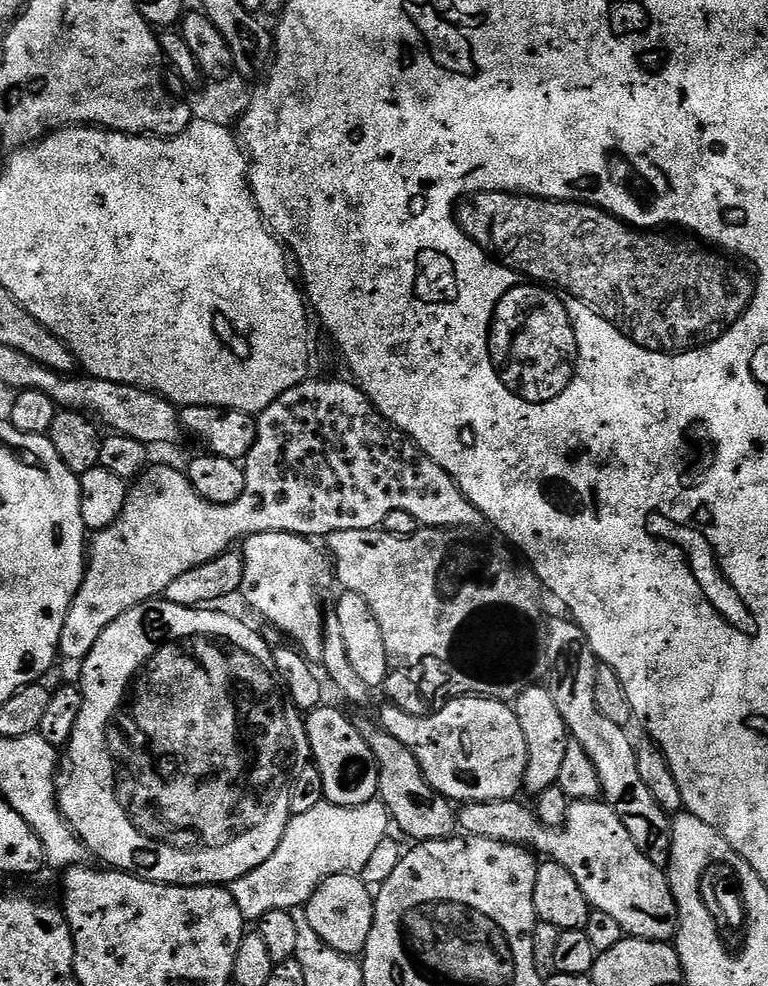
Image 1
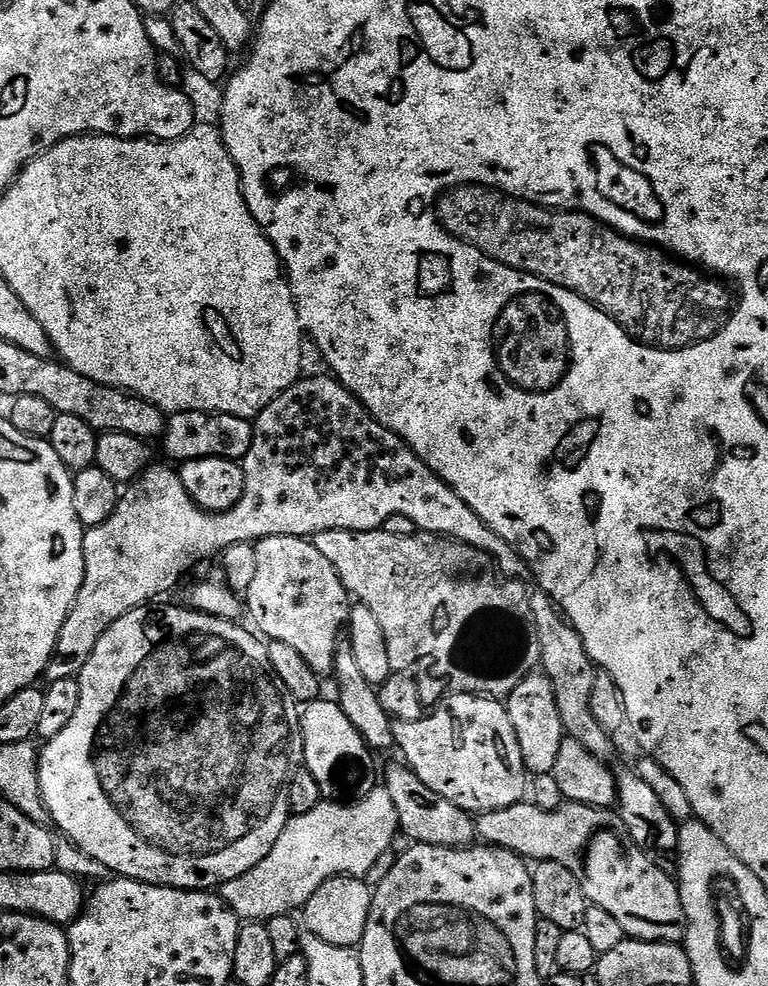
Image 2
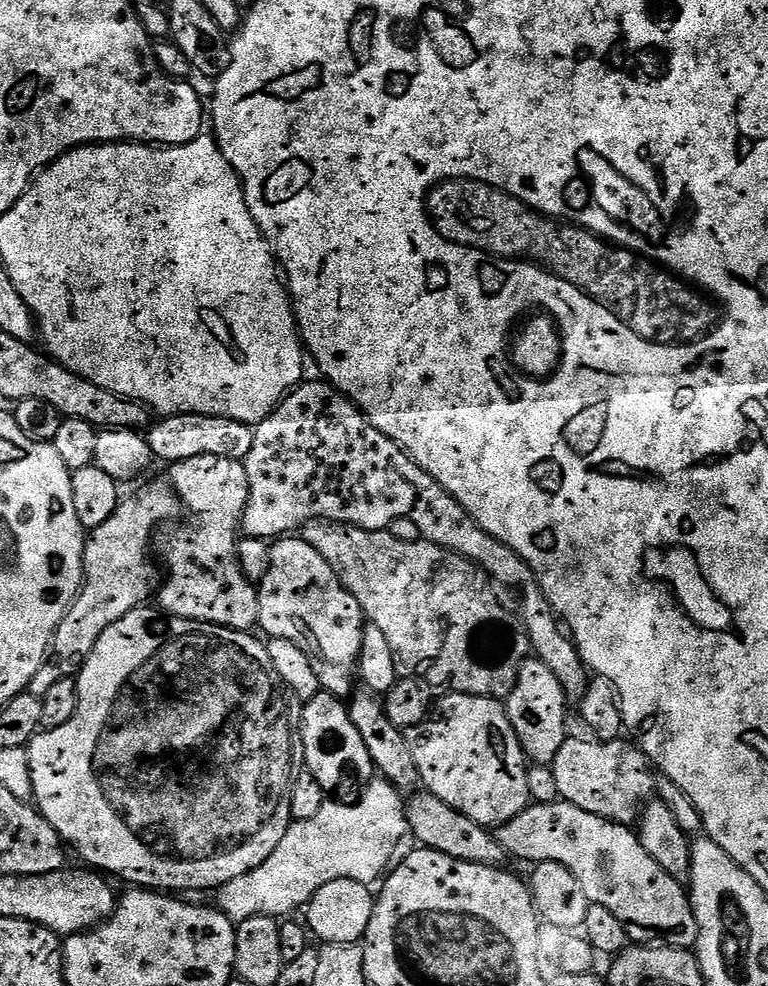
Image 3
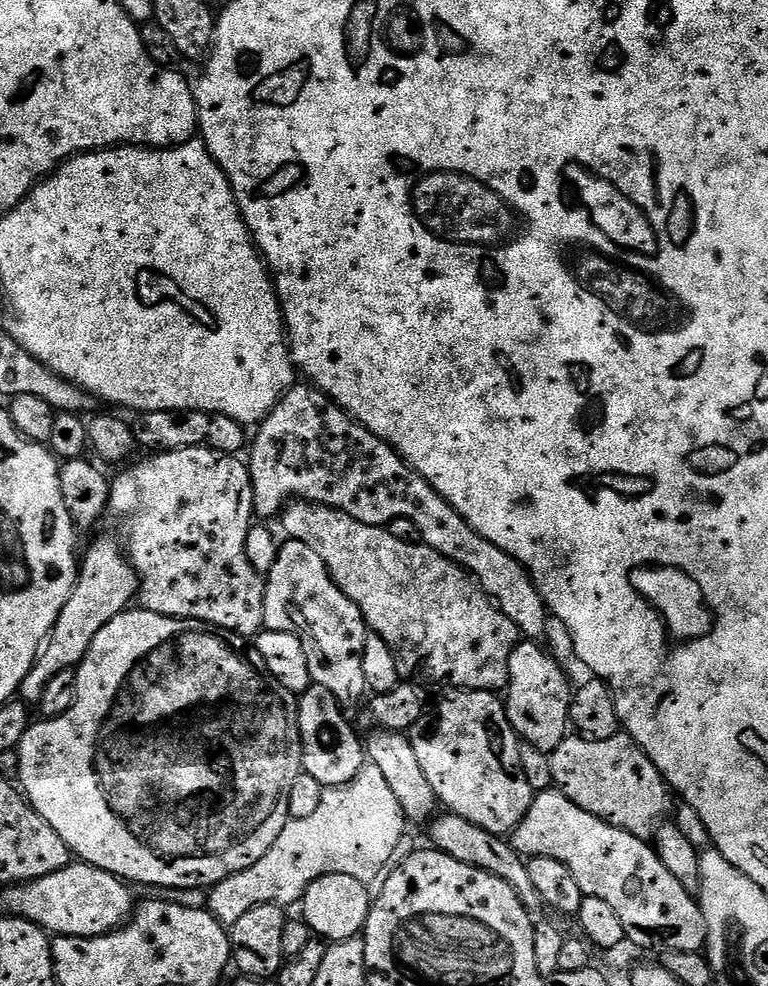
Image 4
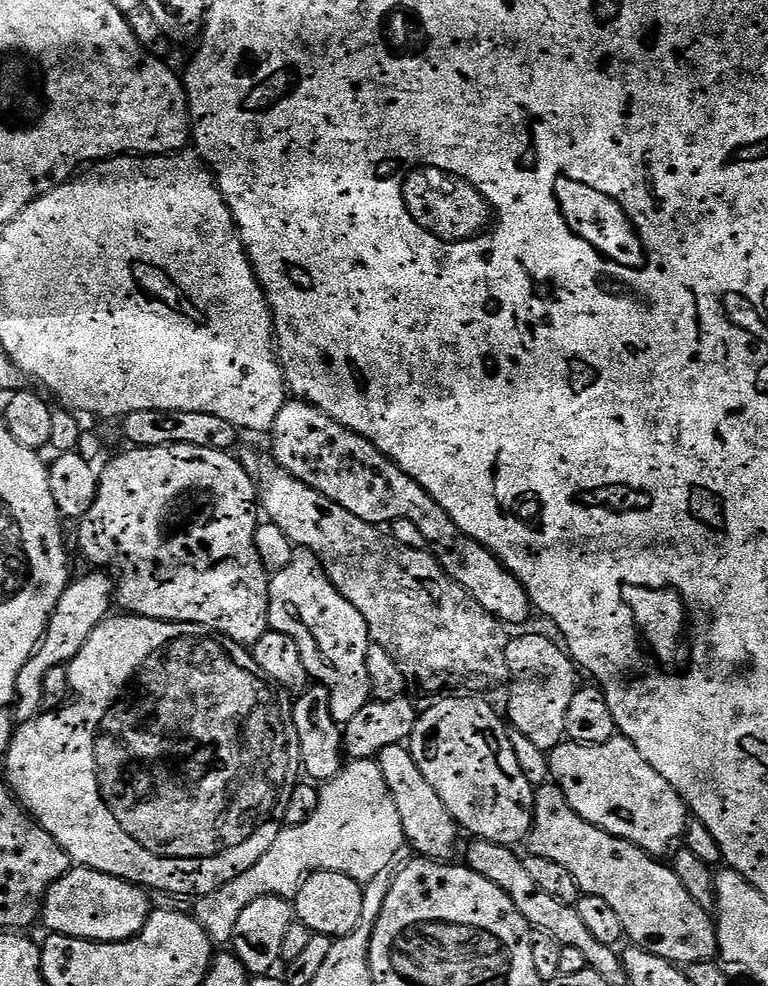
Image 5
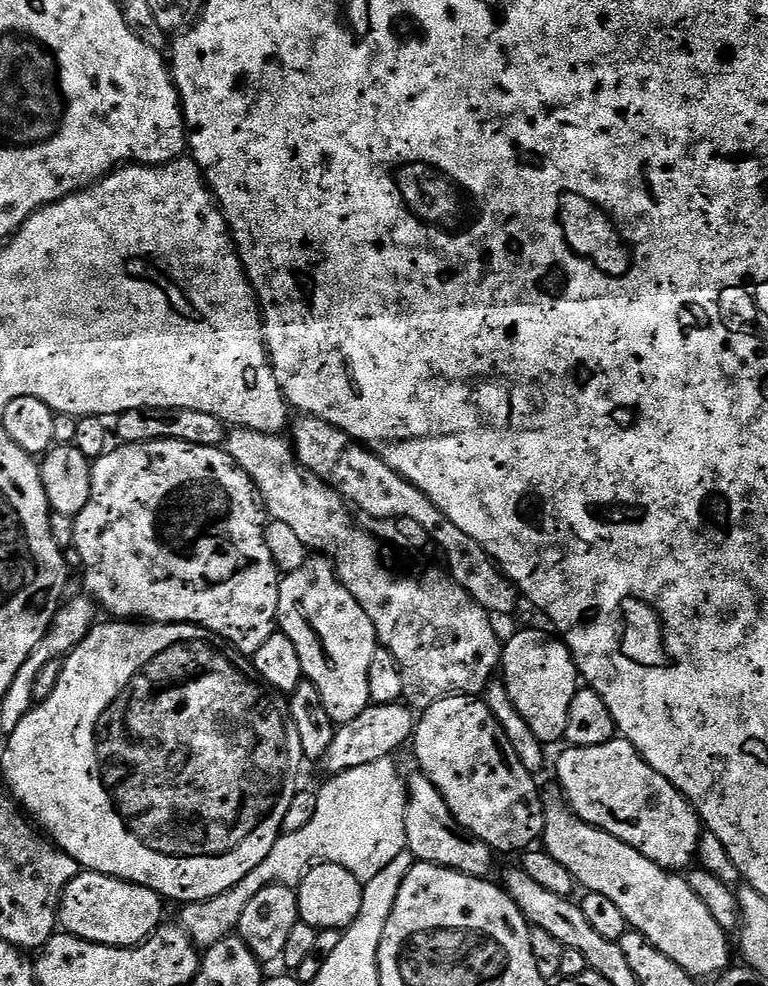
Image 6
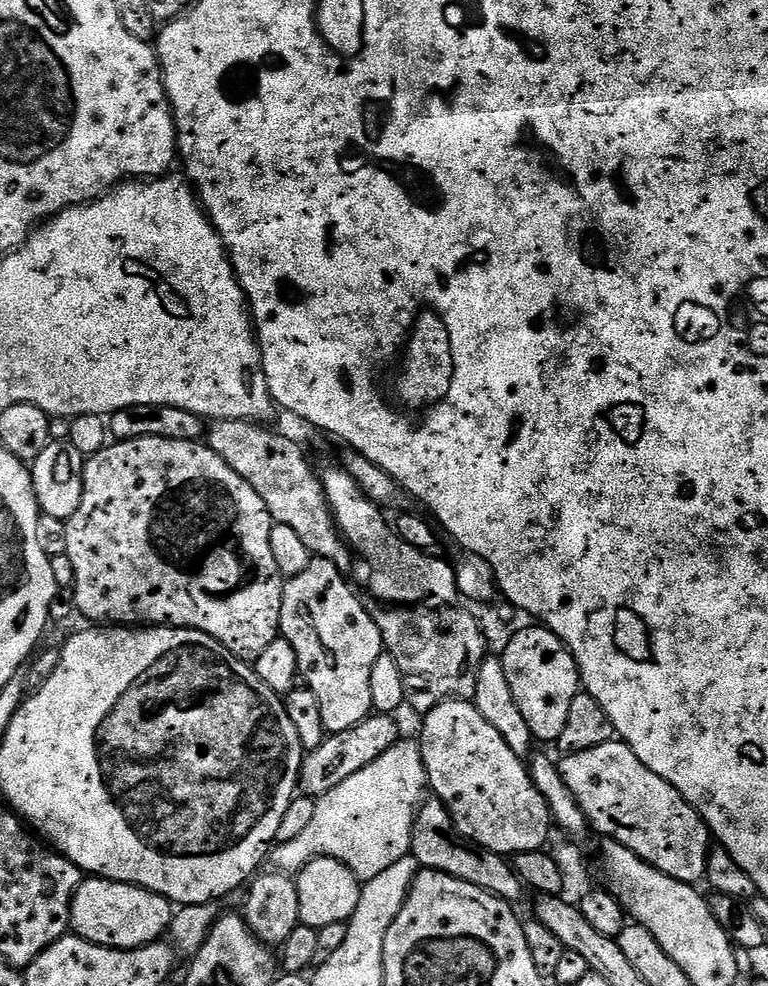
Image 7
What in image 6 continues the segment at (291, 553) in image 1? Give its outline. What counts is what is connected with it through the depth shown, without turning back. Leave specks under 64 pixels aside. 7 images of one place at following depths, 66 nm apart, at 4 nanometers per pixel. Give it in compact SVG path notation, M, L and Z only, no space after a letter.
M320 554L309 555L305 564L298 566L298 570L287 573L281 579L276 618L279 631L288 636L290 642L294 642L294 648L298 650L307 683L313 684L322 694L326 714L330 714L333 725L354 722L354 718L358 718L358 714L362 714L362 710L366 710L372 703L370 666L378 650L378 641L374 622L370 622L366 610L358 606L354 594L350 594L350 590L342 586L342 582L336 577L336 569L333 568L331 560Z

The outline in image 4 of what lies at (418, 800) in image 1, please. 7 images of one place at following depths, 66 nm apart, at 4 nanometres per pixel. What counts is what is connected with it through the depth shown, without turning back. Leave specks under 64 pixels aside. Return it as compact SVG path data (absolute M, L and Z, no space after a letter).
M451 814L437 815L431 821L430 828L432 828L430 844L437 852L445 852L459 864L474 866L478 870L486 870L490 874L494 874L494 878L502 878L502 882L506 882L506 886L510 886L514 890L514 894L518 894L518 898L527 912L539 914L540 911L545 911L542 894L538 894L538 890L534 890L528 873L528 860L514 851L511 843L505 837L492 836L486 830L474 826L474 822L466 822L466 818Z

